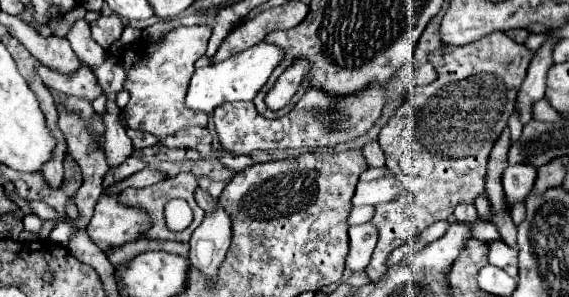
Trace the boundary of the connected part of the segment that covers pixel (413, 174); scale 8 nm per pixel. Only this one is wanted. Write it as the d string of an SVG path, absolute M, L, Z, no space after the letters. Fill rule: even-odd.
M501 31L489 33L487 37L463 47L445 49L441 53L441 69L437 81L427 87L411 89L409 101L401 105L389 119L389 123L381 129L379 145L387 157L387 169L403 183L405 193L391 203L375 207L375 215L371 221L379 229L379 241L373 251L371 263L365 269L371 281L379 281L387 273L385 261L393 249L403 243L415 241L417 235L435 221L449 219L459 203L473 203L477 195L485 193L485 171L489 153L501 131L507 127L507 119L515 109L515 99L527 75L531 59L533 51L529 51L525 45L515 43Z

